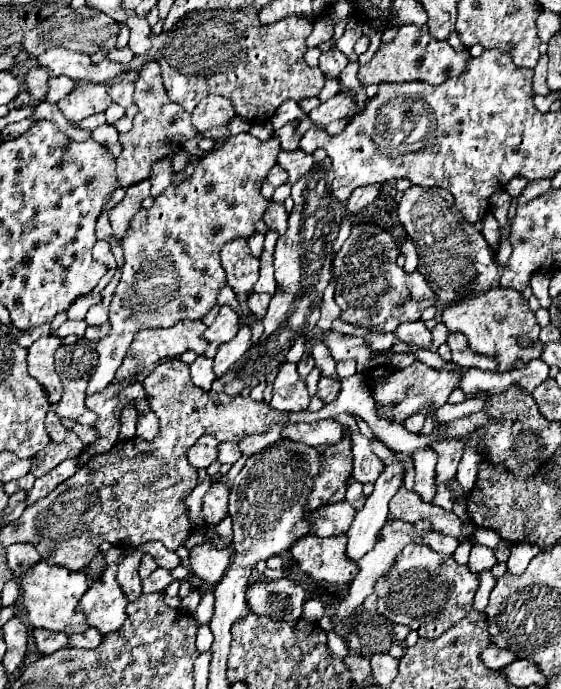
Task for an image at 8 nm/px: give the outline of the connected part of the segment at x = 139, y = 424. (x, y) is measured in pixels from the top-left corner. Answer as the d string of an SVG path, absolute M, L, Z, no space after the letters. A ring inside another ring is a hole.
M148 411L146 415L138 413L138 421L136 421L136 437L152 439L152 437L156 437L156 431L158 431L156 415L152 415L152 411Z

